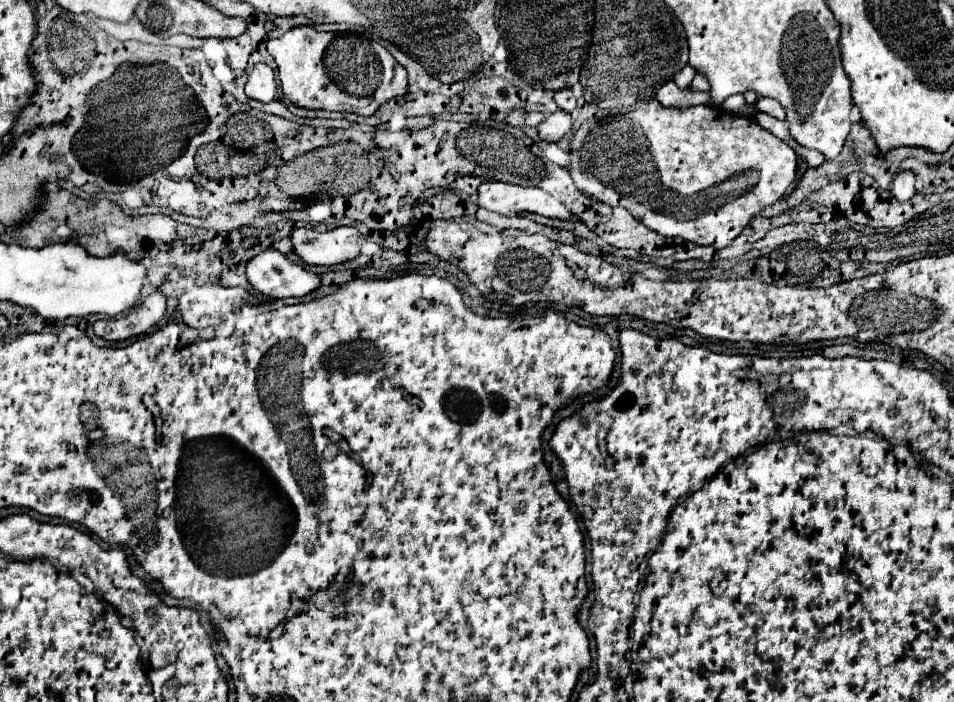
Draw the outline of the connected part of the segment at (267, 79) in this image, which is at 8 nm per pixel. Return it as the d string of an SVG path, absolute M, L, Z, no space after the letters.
M256 64L246 82L246 96L254 98L258 102L270 102L276 96L276 82L274 72L268 64Z

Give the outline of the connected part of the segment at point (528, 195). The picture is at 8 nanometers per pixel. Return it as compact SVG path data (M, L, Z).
M482 182L478 188L476 204L484 210L498 212L502 216L516 216L520 212L534 212L550 218L572 220L574 216L562 202L546 194L540 188L522 188L506 182Z

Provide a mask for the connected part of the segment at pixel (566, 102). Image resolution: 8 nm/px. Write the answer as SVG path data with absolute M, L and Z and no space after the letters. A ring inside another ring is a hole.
M570 88L558 90L558 92L554 94L554 100L556 100L558 108L562 108L562 110L566 110L566 112L572 112L572 110L576 108L576 98L574 98L574 94L572 94Z

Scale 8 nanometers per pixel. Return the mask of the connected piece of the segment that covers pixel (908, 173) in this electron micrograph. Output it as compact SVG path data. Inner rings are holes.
M902 170L900 174L896 174L896 178L892 180L892 190L890 192L898 200L910 200L916 194L914 172L912 170Z

